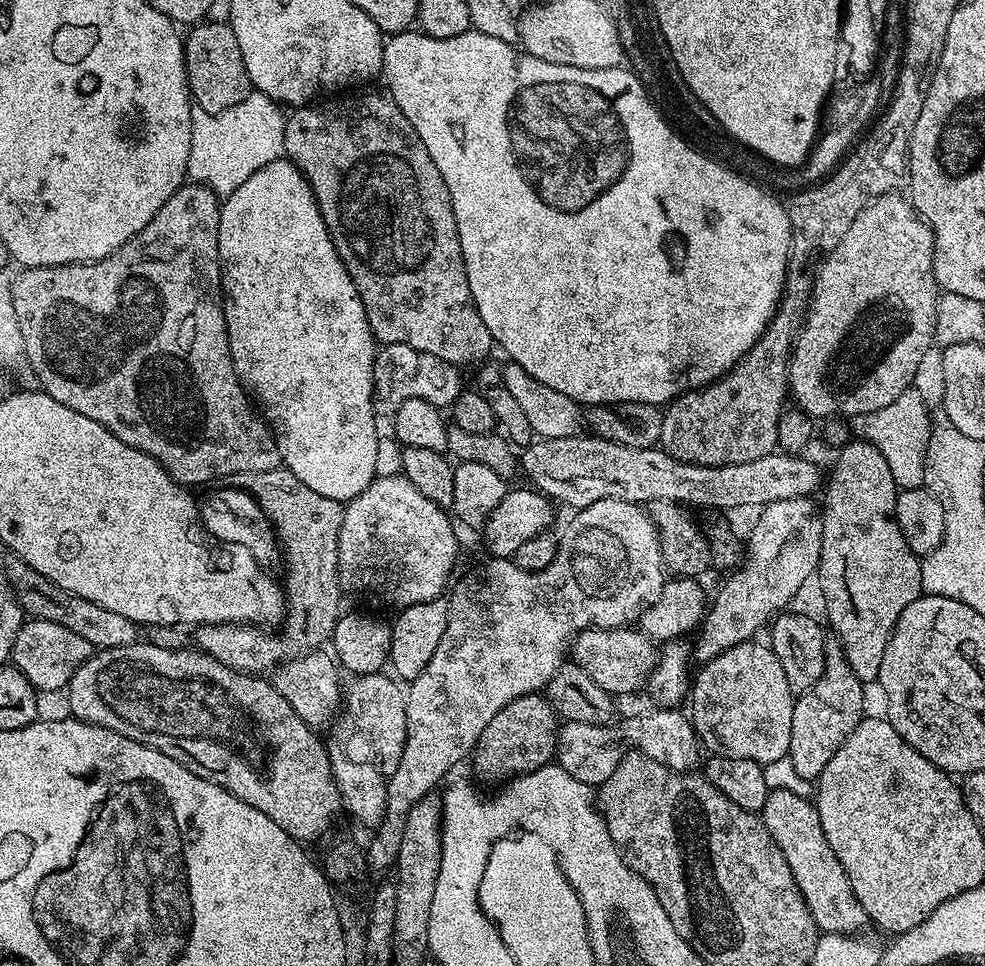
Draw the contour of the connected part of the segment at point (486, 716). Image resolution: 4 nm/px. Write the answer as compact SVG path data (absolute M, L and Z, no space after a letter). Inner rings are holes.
M602 498L590 506L579 509L573 516L576 517L569 522L564 536L562 532L562 535L559 537L560 545L556 551L554 562L550 562L550 566L546 566L546 570L527 572L519 568L511 559L488 558L488 561L481 568L476 568L473 572L466 573L456 585L455 583L451 585L450 591L446 596L448 601L446 634L442 634L442 642L438 642L438 650L434 650L434 658L430 658L430 662L426 662L426 670L422 670L422 674L418 674L418 678L410 681L406 688L405 750L402 751L402 758L400 763L398 763L398 768L387 777L388 789L386 790L386 814L384 815L384 820L379 828L375 829L373 836L376 837L369 842L368 848L366 844L366 868L369 873L372 871L376 876L384 876L388 872L389 875L390 869L396 863L398 846L402 846L402 830L406 826L406 814L410 812L421 798L429 795L435 789L432 787L459 760L467 761L471 757L472 750L476 747L482 730L486 730L486 725L490 723L490 718L494 718L494 714L498 714L498 710L502 710L502 706L514 702L514 698L519 696L547 689L548 684L552 680L552 675L560 669L561 664L565 663L566 649L577 632L580 632L583 628L623 627L626 623L635 621L639 617L640 612L661 596L666 583L666 569L664 567L664 560L661 558L659 529L653 526L652 519L641 505L626 502L624 499Z

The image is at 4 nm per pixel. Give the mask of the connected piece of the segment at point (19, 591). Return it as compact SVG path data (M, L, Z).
M9 555L7 559L8 565L4 568L8 575L6 583L29 617L58 622L58 626L66 626L66 630L74 630L74 634L86 638L86 642L90 642L96 650L135 644L141 639L141 629L134 622L130 622L130 618L122 618L122 614L114 614L114 610L106 610L106 606L98 606L98 602L90 602L87 598L78 598L62 590L57 584L50 582L50 578L38 574L38 570L14 555Z

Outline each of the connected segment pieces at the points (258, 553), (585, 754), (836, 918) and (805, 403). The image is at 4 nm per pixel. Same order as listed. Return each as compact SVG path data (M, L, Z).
M221 486L204 498L201 497L198 504L198 518L209 537L220 544L244 546L250 550L261 567L270 570L272 566L281 563L282 549L276 537L276 529L269 522L268 515L248 492L240 488Z
M670 706L653 708L648 714L628 716L608 724L587 724L569 720L558 728L558 763L570 778L589 786L599 786L610 778L618 762L628 751L640 751L655 761L662 762L673 772L691 771L700 760L700 740L691 719Z
M773 788L758 815L766 830L770 830L774 842L778 842L778 850L782 850L786 866L790 866L790 874L794 874L794 882L817 929L821 933L833 932L843 936L863 933L867 929L864 927L870 924L868 915L866 910L862 910L862 902L854 898L854 886L850 886L850 878L846 878L846 870L842 870L838 854L834 854L834 850L830 850L830 842L826 842L826 830L822 830L822 818L818 818L815 803L799 792Z
M900 194L879 196L864 207L862 214L850 222L850 230L842 234L842 242L834 246L834 250L828 253L816 269L816 281L812 287L812 299L808 302L808 311L803 313L802 327L797 331L795 343L791 347L788 358L788 391L791 399L796 399L795 407L806 413L811 418L818 416L832 416L828 418L844 418L840 416L859 416L865 418L876 410L888 406L908 388L913 387L913 380L918 369L918 362L925 355L925 351L934 345L936 340L936 303L938 299L938 285L934 278L934 234L915 208L911 199Z

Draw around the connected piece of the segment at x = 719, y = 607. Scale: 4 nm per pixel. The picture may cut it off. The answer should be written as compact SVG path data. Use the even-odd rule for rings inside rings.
M799 496L798 498L786 498L785 500L779 500L778 502L770 502L769 504L765 504L763 508L759 509L757 516L760 517L757 518L756 525L753 526L752 533L749 534L748 540L746 536L746 559L743 563L741 563L739 568L735 569L735 571L733 571L731 575L725 579L729 580L717 590L716 597L714 597L713 600L711 597L710 603L707 605L703 621L698 628L700 637L697 638L696 644L694 643L694 656L697 661L700 660L700 662L707 662L713 660L714 658L718 658L718 654L722 654L728 650L730 646L738 646L739 644L749 643L749 641L755 637L752 635L754 635L764 623L765 627L765 625L767 625L769 621L777 615L777 613L789 607L791 599L794 598L794 594L797 593L799 587L802 585L802 582L805 582L806 578L810 578L817 573L820 566L820 551L822 550L822 522L824 521L824 518L821 509L817 507L817 505L815 508L815 506L811 504L812 502L813 501L807 496Z

